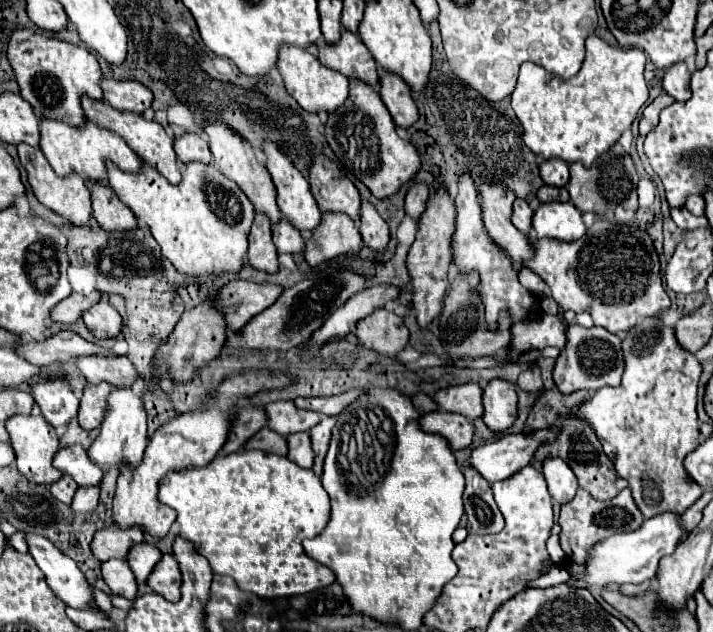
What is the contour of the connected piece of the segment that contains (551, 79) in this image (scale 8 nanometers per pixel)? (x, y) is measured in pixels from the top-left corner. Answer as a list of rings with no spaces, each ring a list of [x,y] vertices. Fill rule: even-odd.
[[[598,36],[586,38],[586,58],[582,62],[582,68],[576,76],[562,80],[542,66],[534,62],[524,62],[520,66],[520,76],[516,90],[512,92],[512,108],[524,128],[524,144],[534,152],[542,154],[546,160],[550,158],[562,158],[566,162],[582,162],[584,166],[592,166],[592,162],[610,150],[610,146],[616,144],[616,140],[622,136],[622,132],[634,122],[640,108],[648,100],[648,86],[644,80],[644,62],[646,54],[638,48],[620,48],[610,46]]]

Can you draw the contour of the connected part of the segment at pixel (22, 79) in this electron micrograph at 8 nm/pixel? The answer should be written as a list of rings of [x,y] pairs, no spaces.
[[[18,28],[10,36],[8,60],[16,72],[22,98],[30,102],[38,116],[82,126],[84,124],[84,114],[80,106],[82,94],[88,94],[94,100],[102,100],[100,64],[96,56],[86,48],[50,38],[48,34],[38,34],[28,28]]]

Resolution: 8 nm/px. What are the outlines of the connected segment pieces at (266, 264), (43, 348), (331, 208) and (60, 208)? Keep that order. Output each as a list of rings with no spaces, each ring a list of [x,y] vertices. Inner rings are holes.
[[[256,212],[252,228],[250,228],[250,236],[248,236],[248,242],[250,242],[248,260],[250,264],[254,264],[254,268],[274,274],[278,270],[278,252],[272,242],[270,228],[272,228],[270,218],[266,214]]]
[[[60,330],[58,334],[52,334],[52,336],[44,338],[42,342],[26,338],[26,342],[18,344],[16,354],[34,366],[64,364],[70,358],[78,358],[78,356],[86,356],[86,354],[116,356],[112,350],[100,348],[92,342],[86,342],[80,334],[76,334],[72,330]]]
[[[324,154],[312,156],[310,188],[322,212],[346,212],[352,220],[358,220],[360,192]]]
[[[18,144],[16,146],[18,150],[18,158],[20,158],[20,164],[26,168],[28,172],[28,182],[32,186],[32,192],[34,196],[44,204],[48,206],[50,210],[54,210],[56,214],[68,218],[70,222],[74,224],[82,224],[82,222],[88,222],[92,218],[92,204],[90,204],[90,190],[84,182],[84,178],[80,178],[78,174],[68,174],[68,176],[58,176],[50,164],[46,162],[44,154],[40,148],[32,148],[32,146],[26,146],[26,144]]]

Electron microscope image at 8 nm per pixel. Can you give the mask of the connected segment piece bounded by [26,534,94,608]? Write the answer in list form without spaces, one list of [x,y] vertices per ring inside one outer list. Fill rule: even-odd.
[[[26,534],[28,552],[46,574],[48,586],[72,608],[86,608],[94,602],[92,592],[88,588],[86,578],[82,576],[80,568],[62,554],[48,538],[40,534]]]

